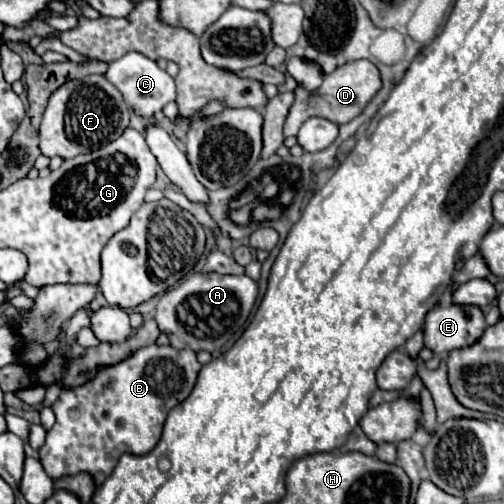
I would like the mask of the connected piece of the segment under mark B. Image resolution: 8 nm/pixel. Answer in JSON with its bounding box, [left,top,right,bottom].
[40,345,200,485]

